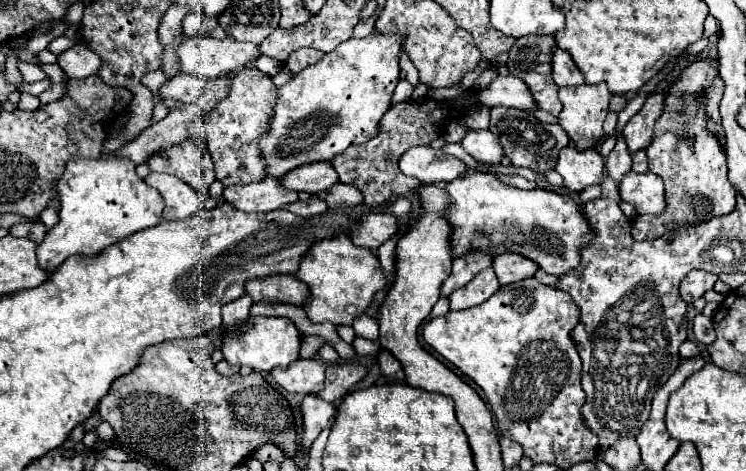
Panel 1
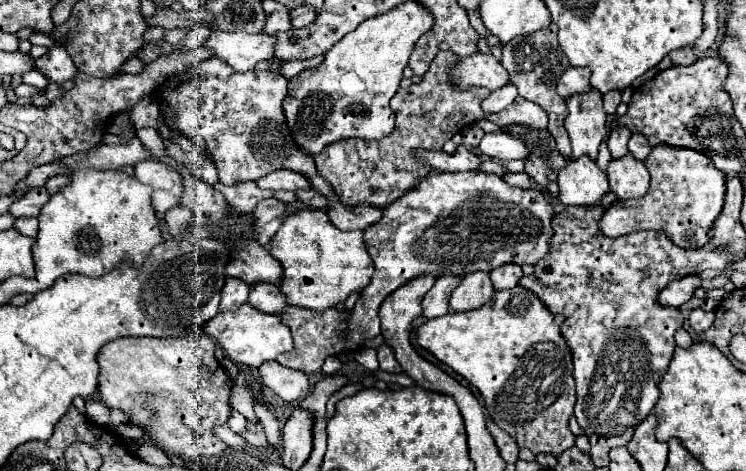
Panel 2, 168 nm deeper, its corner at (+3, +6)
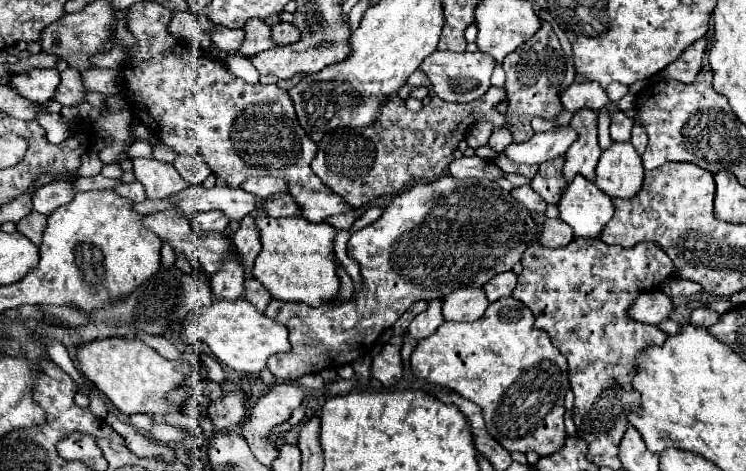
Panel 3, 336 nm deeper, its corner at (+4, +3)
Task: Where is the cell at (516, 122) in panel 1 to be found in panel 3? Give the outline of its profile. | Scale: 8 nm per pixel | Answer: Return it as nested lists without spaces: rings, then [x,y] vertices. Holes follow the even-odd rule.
[[[549,161],[539,167],[537,175],[531,179],[531,187],[547,201],[547,203],[557,203],[561,197],[563,187],[567,185],[561,167],[557,161]]]

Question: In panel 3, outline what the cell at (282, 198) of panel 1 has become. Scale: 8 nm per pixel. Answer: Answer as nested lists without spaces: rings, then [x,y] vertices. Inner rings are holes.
[[[189,185],[185,191],[179,195],[173,195],[177,201],[179,209],[185,213],[195,213],[195,211],[209,211],[209,209],[219,209],[223,211],[229,219],[241,221],[247,213],[257,209],[257,197],[243,191],[243,189],[233,189],[233,187],[211,187],[205,189],[203,185]]]

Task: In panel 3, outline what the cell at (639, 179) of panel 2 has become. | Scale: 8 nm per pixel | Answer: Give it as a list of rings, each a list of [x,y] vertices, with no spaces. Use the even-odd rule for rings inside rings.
[[[611,143],[597,163],[595,185],[613,197],[631,197],[643,187],[643,163],[631,143]]]

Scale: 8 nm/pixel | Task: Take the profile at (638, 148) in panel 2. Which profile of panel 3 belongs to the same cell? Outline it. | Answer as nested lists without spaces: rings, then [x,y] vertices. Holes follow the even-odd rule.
[[[635,125],[635,127],[633,127],[631,145],[635,147],[635,151],[637,151],[639,155],[645,153],[645,147],[647,147],[647,133],[645,133],[645,129],[643,129],[641,125]]]

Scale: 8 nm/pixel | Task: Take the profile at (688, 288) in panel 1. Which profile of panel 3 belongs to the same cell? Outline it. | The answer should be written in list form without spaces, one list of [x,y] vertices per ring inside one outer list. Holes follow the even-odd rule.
[[[645,291],[629,309],[629,315],[637,321],[659,325],[673,311],[673,301],[663,291]]]

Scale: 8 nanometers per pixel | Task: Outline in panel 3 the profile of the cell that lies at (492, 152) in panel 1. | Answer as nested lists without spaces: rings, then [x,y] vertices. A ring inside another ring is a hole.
[[[561,127],[561,129],[551,129],[547,133],[535,133],[525,143],[511,143],[503,149],[503,153],[513,163],[541,165],[549,159],[563,155],[575,139],[577,133],[571,127]]]

